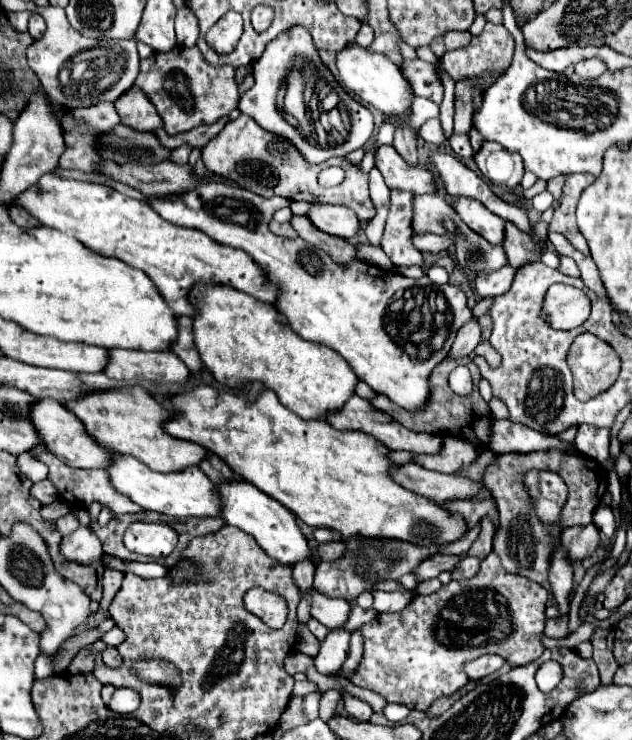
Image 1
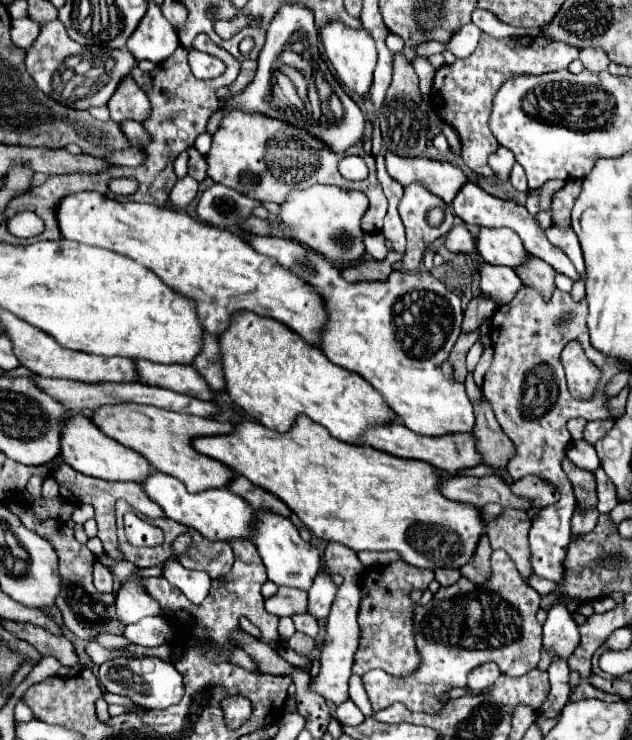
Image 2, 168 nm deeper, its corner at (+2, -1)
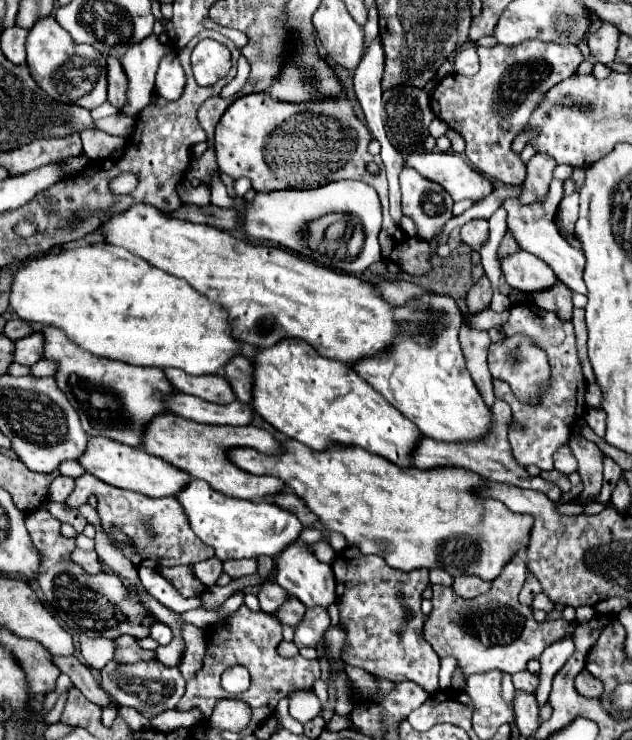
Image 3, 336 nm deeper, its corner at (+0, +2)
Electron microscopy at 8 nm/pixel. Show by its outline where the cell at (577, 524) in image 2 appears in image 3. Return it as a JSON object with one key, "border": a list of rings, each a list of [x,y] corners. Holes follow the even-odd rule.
{"border":[[[572,435],[568,445],[578,461],[578,473],[580,473],[582,483],[584,483],[584,491],[578,497],[578,501],[580,501],[580,505],[586,505],[594,499],[594,495],[598,495],[598,491],[602,487],[604,453],[592,441],[588,441],[580,435]]]}

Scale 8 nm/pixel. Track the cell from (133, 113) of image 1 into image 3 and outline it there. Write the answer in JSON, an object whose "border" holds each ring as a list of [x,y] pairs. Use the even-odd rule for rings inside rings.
{"border":[[[116,57],[106,59],[106,79],[108,79],[108,101],[122,109],[126,105],[126,89],[128,89],[128,79],[126,73]]]}

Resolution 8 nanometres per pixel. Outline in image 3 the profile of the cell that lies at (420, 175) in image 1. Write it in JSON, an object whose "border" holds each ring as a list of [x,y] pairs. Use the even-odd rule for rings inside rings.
{"border":[[[418,153],[406,159],[408,167],[414,167],[420,175],[440,183],[454,201],[480,201],[494,191],[488,177],[474,171],[456,153]]]}

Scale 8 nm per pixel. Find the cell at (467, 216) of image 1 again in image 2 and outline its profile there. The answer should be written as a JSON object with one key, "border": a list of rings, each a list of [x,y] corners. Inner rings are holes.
{"border":[[[482,226],[476,236],[476,248],[480,256],[484,258],[484,262],[510,266],[510,268],[520,266],[528,256],[518,234],[506,228],[492,230]]]}

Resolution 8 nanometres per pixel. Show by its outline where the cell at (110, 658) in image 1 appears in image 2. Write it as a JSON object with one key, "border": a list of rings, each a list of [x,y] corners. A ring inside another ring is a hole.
{"border":[[[114,658],[100,664],[98,680],[104,690],[112,694],[130,696],[136,704],[144,708],[168,708],[178,704],[184,694],[182,674],[174,668],[174,664],[160,658]]]}

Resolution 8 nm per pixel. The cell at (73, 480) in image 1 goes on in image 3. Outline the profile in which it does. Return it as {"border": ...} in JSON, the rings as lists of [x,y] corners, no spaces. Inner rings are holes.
{"border":[[[86,473],[86,475],[76,479],[76,487],[74,487],[72,495],[66,499],[66,505],[72,507],[72,509],[78,509],[80,505],[84,505],[88,501],[90,495],[98,497],[98,513],[100,513],[104,529],[110,533],[112,527],[118,527],[130,539],[134,539],[136,551],[132,551],[132,547],[116,543],[112,539],[112,543],[116,547],[120,547],[126,553],[128,559],[134,561],[134,565],[140,565],[140,563],[144,563],[148,559],[156,567],[158,565],[164,565],[164,567],[192,565],[192,563],[198,563],[198,561],[206,561],[206,559],[210,559],[214,555],[214,549],[206,547],[206,543],[202,543],[194,535],[194,531],[190,531],[190,521],[186,519],[186,515],[182,511],[182,505],[178,503],[176,497],[150,499],[150,497],[146,497],[142,493],[110,487],[110,485],[98,481],[94,475]]]}

